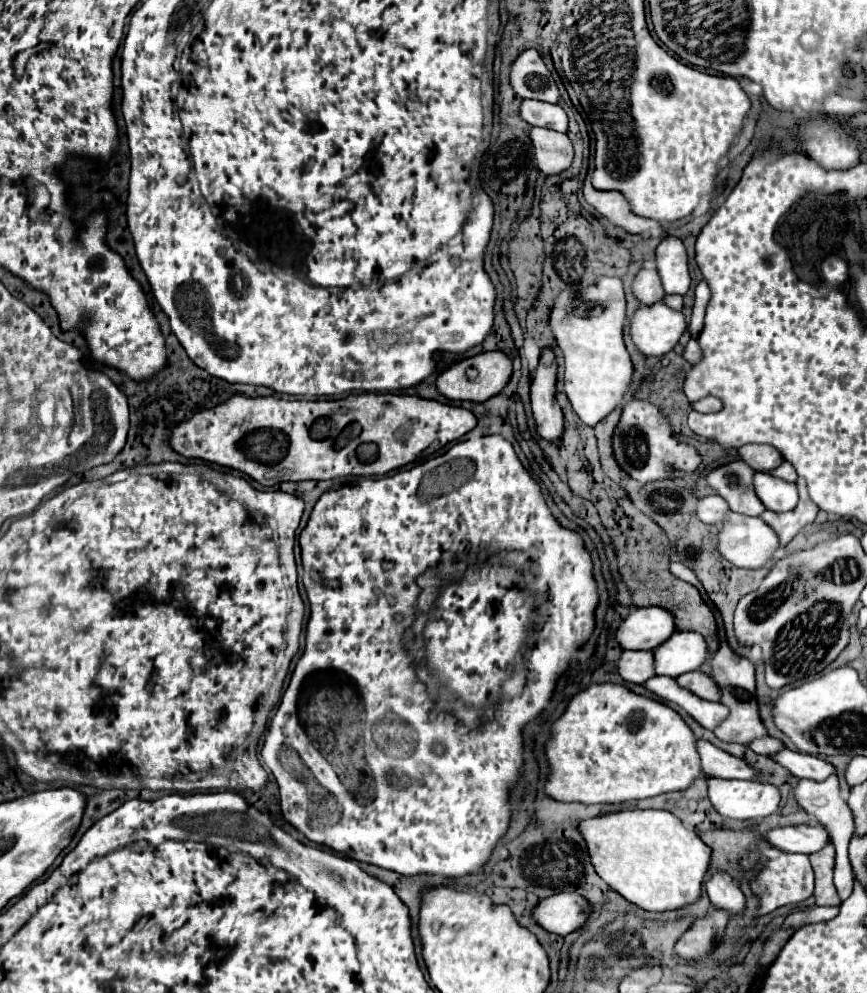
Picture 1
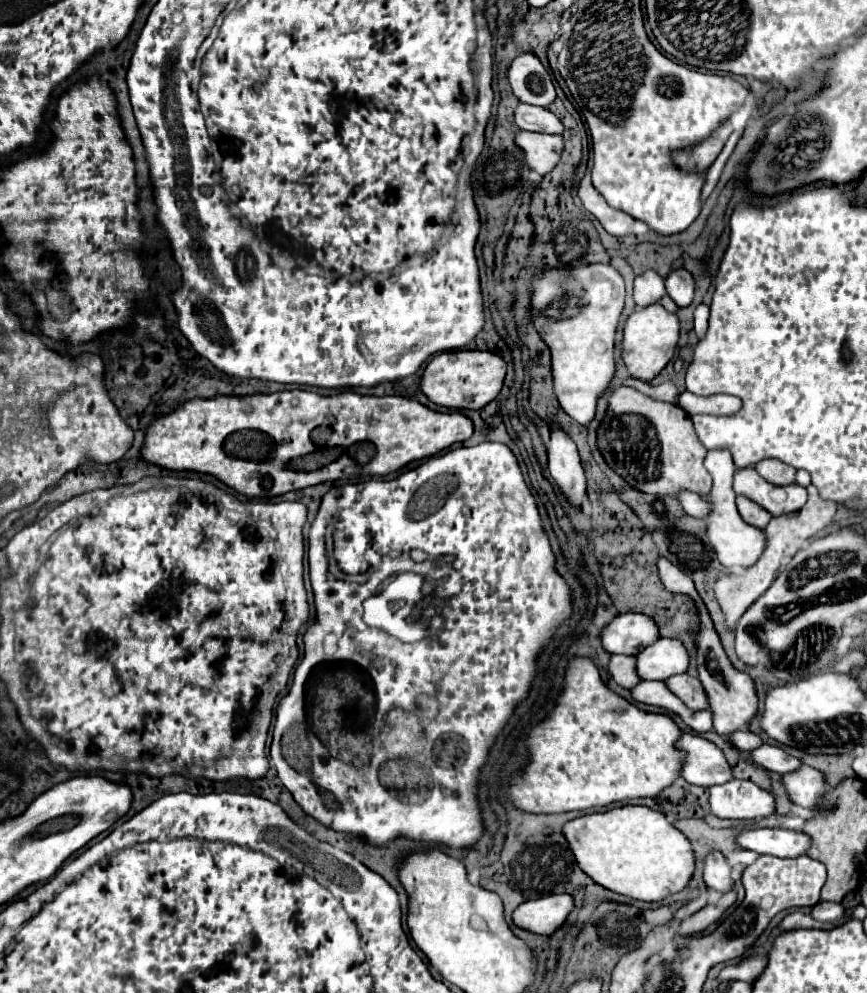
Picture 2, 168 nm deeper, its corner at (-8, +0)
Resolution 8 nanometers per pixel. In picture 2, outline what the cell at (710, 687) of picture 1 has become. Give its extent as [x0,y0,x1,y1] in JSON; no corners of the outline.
[665,673,709,711]

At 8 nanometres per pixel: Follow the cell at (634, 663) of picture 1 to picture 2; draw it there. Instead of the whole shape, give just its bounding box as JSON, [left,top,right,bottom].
[609,655,639,689]

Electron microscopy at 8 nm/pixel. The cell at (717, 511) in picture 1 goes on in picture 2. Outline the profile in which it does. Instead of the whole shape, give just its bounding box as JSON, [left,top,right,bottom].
[677,491,709,519]

